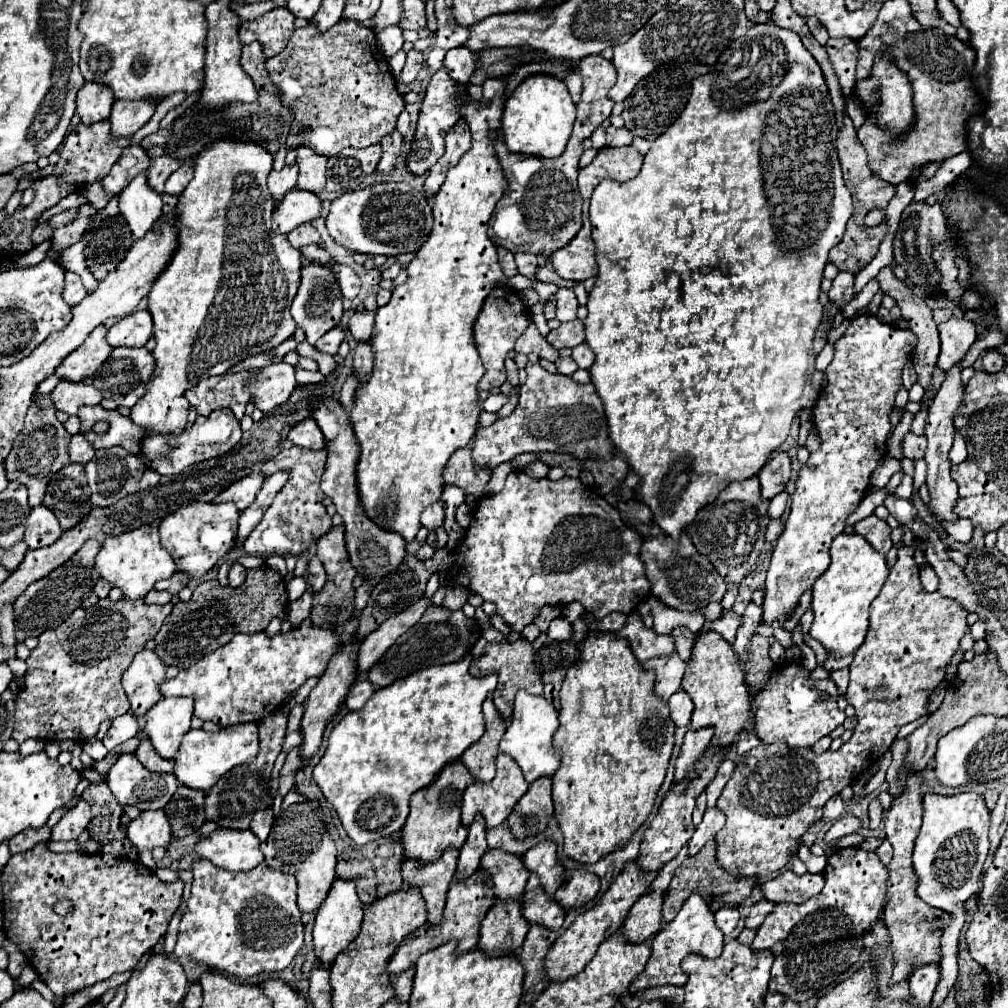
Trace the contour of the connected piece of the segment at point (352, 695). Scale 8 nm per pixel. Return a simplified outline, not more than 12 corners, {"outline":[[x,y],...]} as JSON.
{"outline":[[367,678],[351,686],[345,706],[359,710],[375,692]]}

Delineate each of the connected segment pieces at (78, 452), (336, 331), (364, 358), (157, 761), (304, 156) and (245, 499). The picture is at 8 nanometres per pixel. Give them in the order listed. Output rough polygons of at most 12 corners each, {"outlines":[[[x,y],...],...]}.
{"outlines":[[[75,434],[69,442],[69,458],[87,464],[95,450],[83,434]],[[341,328],[315,344],[319,352],[337,356],[339,344],[345,338]],[[371,342],[353,350],[353,372],[363,384],[373,370]],[[145,736],[135,756],[147,770],[173,773],[173,759],[161,758]],[[309,146],[297,148],[297,188],[325,188],[327,158]],[[253,472],[225,488],[213,502],[233,502],[245,510],[265,482]]]}

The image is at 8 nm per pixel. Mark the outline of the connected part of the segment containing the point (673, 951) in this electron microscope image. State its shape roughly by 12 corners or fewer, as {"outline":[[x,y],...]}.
{"outline":[[693,894],[651,942],[629,992],[685,986],[681,960],[717,958],[723,934]]}

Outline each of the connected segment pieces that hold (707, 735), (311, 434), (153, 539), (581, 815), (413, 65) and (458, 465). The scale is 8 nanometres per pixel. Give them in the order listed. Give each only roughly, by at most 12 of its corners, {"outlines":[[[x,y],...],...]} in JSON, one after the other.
{"outlines":[[[713,728],[689,730],[677,756],[675,778],[683,778],[701,750],[711,742]],[[313,418],[297,422],[287,436],[301,448],[321,450],[325,438]],[[155,526],[107,538],[97,572],[145,598],[177,570]],[[629,640],[567,668],[553,774],[565,854],[649,816],[675,722]],[[419,50],[407,52],[401,80],[413,82],[423,68]],[[471,446],[443,468],[443,484],[481,494],[493,470],[479,470]]]}

